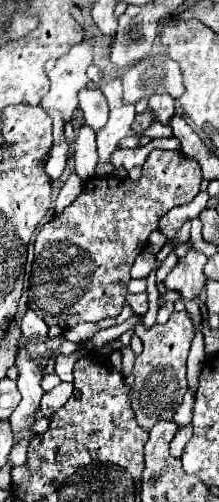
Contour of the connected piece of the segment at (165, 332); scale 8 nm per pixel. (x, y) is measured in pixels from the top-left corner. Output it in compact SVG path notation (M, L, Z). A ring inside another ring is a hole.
M172 312L170 320L160 326L152 326L150 330L144 330L142 324L134 326L136 336L144 342L142 354L136 356L134 364L134 384L130 388L130 402L136 414L138 424L144 430L150 430L160 420L172 420L174 412L178 410L182 396L186 392L186 358L190 352L190 344L194 338L192 320L186 312Z

